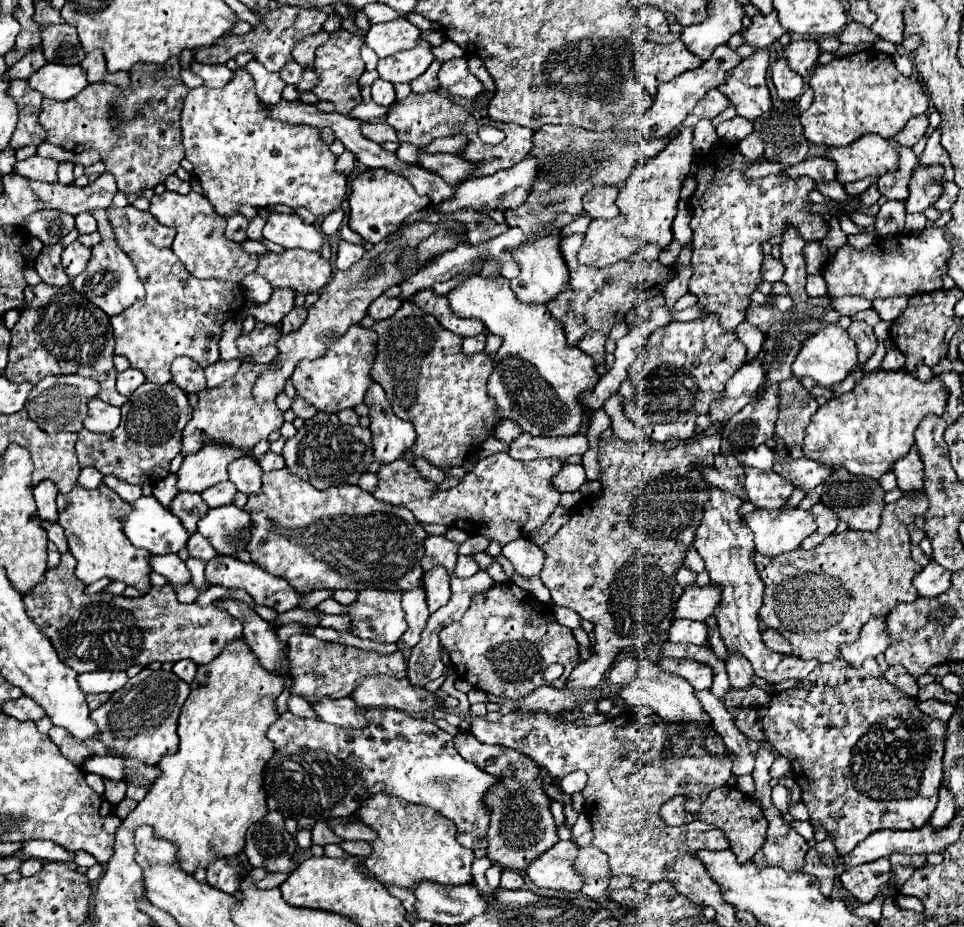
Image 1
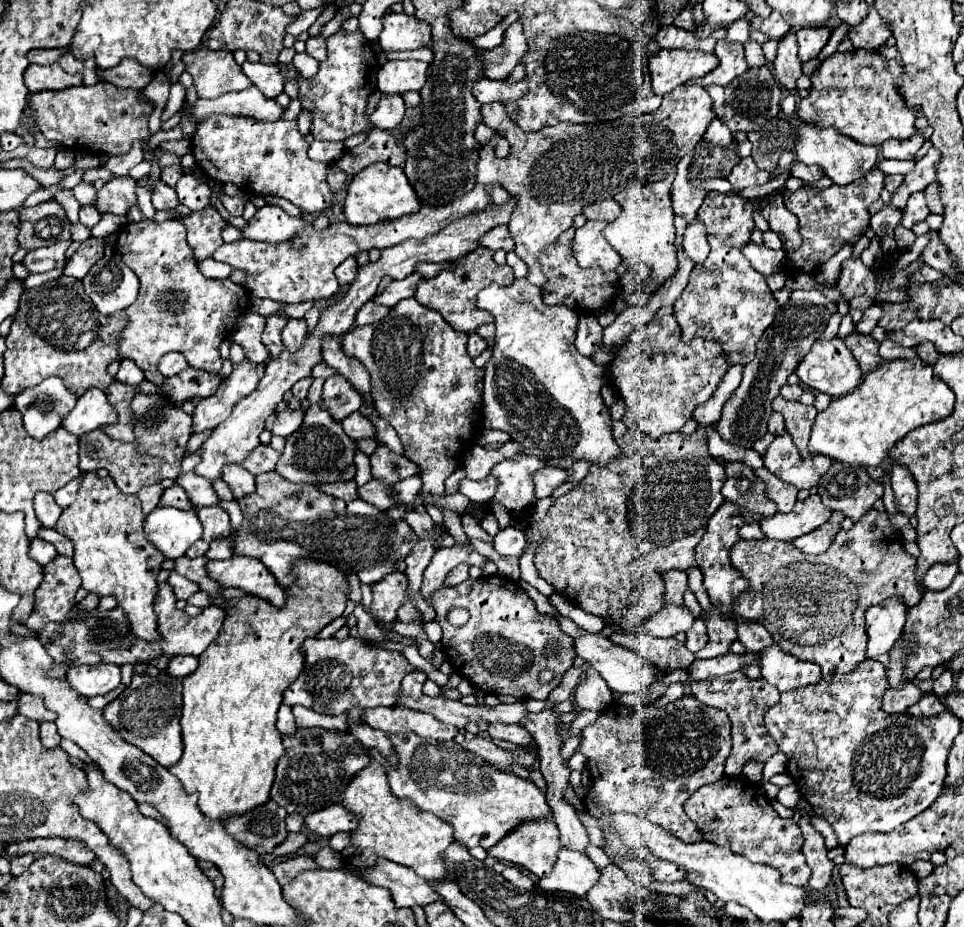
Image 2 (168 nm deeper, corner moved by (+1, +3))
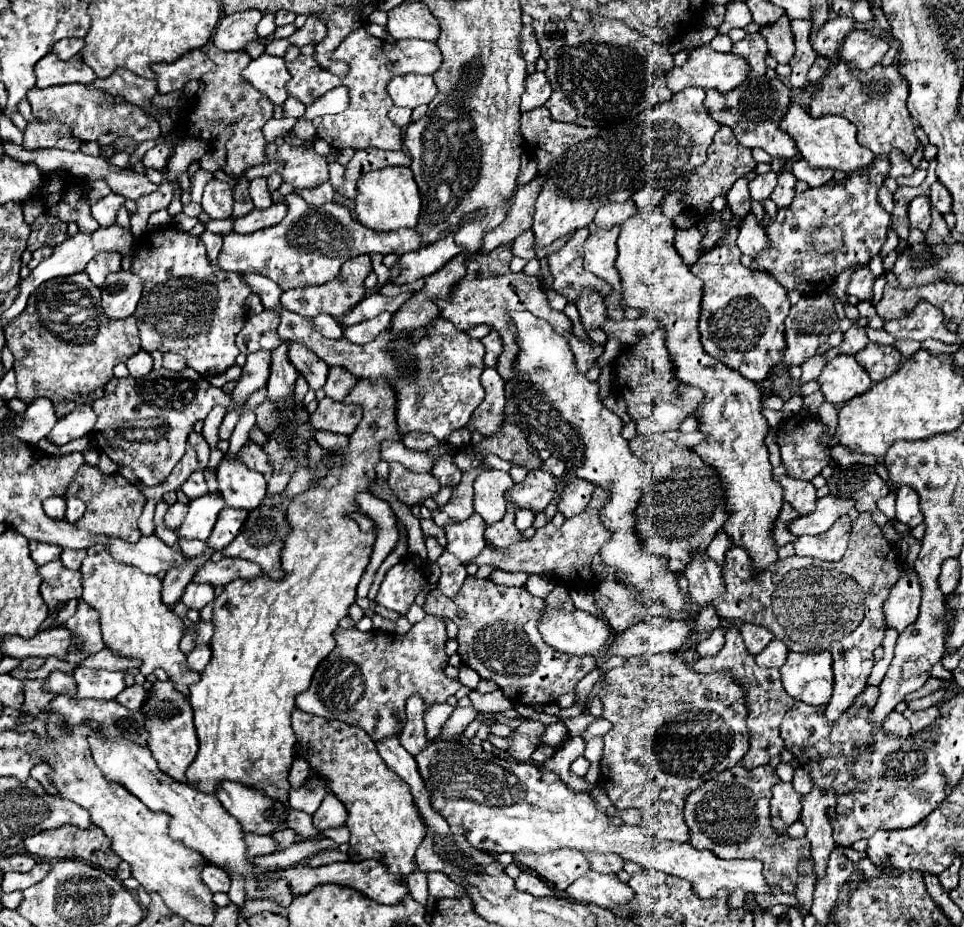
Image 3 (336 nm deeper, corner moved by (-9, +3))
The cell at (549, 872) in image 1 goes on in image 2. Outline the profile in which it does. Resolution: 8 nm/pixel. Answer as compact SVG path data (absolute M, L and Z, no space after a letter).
M561 849L557 865L547 877L539 879L539 887L545 891L565 891L585 897L587 891L599 881L599 875L599 869L587 855Z

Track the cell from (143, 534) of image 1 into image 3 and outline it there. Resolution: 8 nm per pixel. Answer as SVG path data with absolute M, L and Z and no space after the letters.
M203 495L197 497L189 503L189 513L185 517L185 521L181 523L181 527L175 531L179 539L201 539L207 541L215 521L217 521L217 513L225 507L225 501L215 495Z

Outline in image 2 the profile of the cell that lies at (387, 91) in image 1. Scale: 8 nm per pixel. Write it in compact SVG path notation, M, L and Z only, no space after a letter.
M381 97L375 111L371 113L371 121L379 129L393 129L405 117L405 103L401 97Z

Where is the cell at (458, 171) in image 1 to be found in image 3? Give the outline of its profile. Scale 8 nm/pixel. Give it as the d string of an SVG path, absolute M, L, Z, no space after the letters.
M683 89L681 93L675 93L671 101L655 105L655 121L651 121L649 109L639 117L611 129L557 123L549 117L549 111L545 107L521 113L521 135L527 145L537 145L537 177L543 177L543 187L535 201L535 215L531 227L535 233L535 251L549 247L553 241L573 233L577 227L587 227L593 221L597 209L605 203L623 203L643 187L667 189L677 181L687 181L689 173L703 165L707 149L715 133L719 131L719 123L707 113L703 99L705 89Z

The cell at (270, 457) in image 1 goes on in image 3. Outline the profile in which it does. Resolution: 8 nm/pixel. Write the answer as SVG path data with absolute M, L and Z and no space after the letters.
M249 441L241 451L239 451L239 459L249 467L249 469L255 469L259 473L263 473L265 477L271 477L273 473L273 467L269 465L269 457L267 453L253 441Z

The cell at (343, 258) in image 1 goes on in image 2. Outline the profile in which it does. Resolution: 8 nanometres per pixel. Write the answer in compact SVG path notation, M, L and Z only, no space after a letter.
M355 257L345 259L345 261L335 269L335 277L337 277L337 281L339 281L339 291L333 295L335 299L341 295L341 291L345 291L345 289L353 283L355 275L357 275L357 261L355 261Z

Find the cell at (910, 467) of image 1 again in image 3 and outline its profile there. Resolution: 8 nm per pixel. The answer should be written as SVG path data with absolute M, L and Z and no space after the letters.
M899 487L897 491L897 521L907 523L909 527L917 527L923 521L919 509L919 495L911 487Z

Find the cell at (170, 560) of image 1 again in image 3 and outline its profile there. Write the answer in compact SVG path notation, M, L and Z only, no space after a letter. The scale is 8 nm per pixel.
M191 581L187 587L185 587L185 593L183 593L183 603L189 607L189 609L203 609L209 601L215 599L215 593L213 593L213 587L211 585L201 585L201 583L195 583Z

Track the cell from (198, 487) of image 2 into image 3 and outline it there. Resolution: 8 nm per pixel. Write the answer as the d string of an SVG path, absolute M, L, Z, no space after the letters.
M203 471L191 473L191 477L181 485L181 491L183 491L189 499L197 499L197 497L207 495L209 489L207 489L207 481L205 481L205 473L203 473Z

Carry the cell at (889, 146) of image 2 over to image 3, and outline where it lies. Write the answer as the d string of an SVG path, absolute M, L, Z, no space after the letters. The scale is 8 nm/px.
M893 149L889 153L889 161L891 161L891 171L887 177L897 179L901 175L913 175L913 171L915 171L915 167L911 165L911 159L905 153L899 153L897 149Z

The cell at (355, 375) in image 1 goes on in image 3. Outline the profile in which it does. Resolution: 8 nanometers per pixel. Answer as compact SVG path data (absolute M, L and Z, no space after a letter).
M331 397L321 399L317 411L311 415L311 423L315 429L343 435L351 435L361 419L363 419L361 405L345 405L341 401L333 401Z

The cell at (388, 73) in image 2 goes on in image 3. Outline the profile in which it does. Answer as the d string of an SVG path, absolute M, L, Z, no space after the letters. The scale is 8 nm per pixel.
M407 73L407 75L393 77L391 83L387 85L387 93L395 105L413 109L421 103L429 103L435 97L437 87L431 75Z

